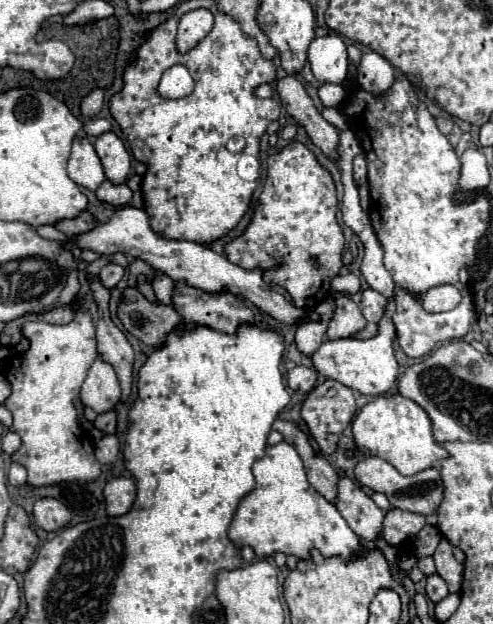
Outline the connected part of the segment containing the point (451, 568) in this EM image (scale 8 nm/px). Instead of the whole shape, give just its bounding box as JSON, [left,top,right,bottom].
[432,535,462,593]

